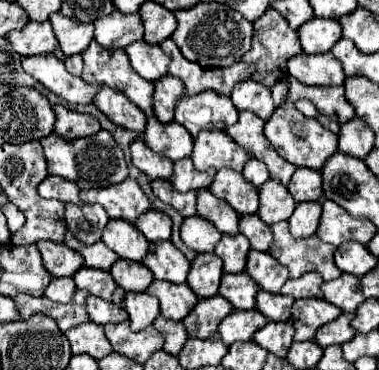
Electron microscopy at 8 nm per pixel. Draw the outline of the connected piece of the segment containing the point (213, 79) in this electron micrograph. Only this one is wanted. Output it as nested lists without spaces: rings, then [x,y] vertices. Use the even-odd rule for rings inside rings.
[[[166,39],[160,43],[160,47],[164,49],[166,55],[170,55],[170,67],[168,73],[172,73],[174,77],[182,79],[186,93],[188,95],[196,95],[204,89],[214,89],[218,95],[230,95],[232,87],[238,81],[246,81],[250,79],[254,67],[246,65],[246,63],[238,63],[234,67],[226,67],[226,69],[202,69],[196,63],[190,63],[176,47],[176,43],[172,39]]]

